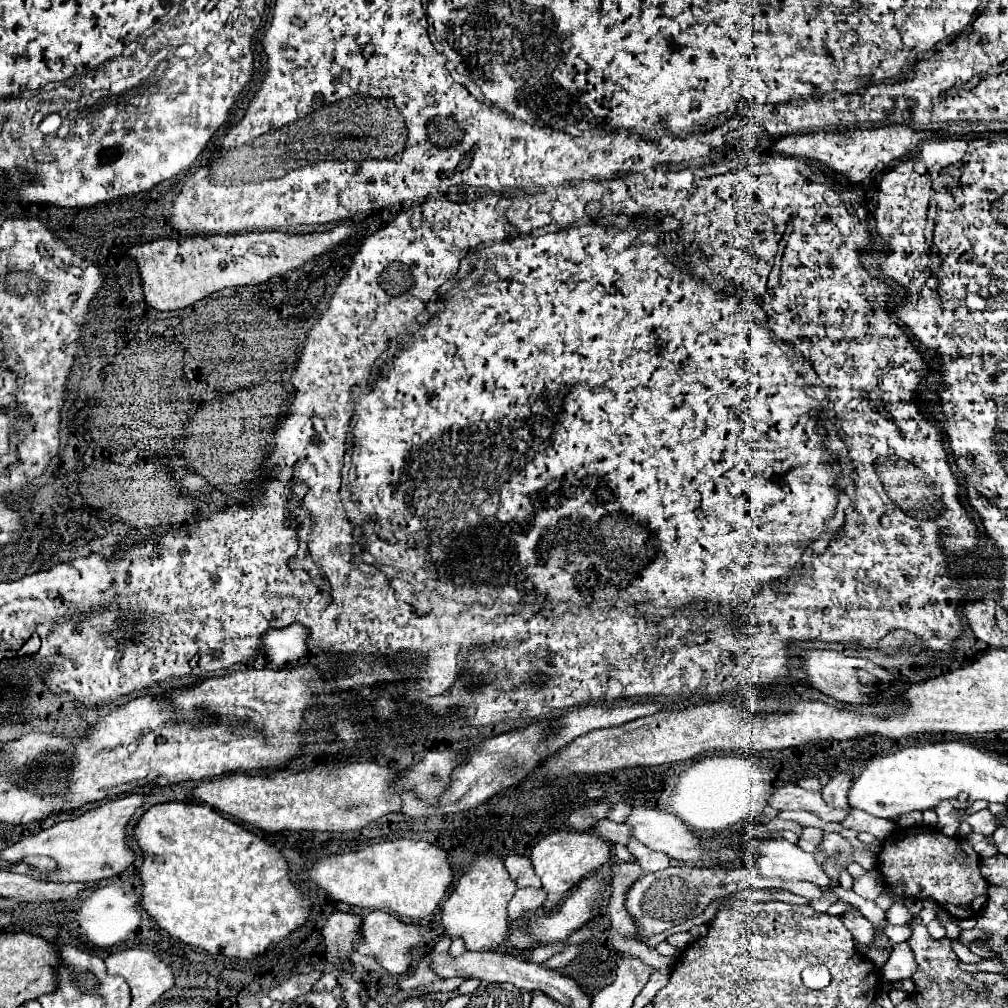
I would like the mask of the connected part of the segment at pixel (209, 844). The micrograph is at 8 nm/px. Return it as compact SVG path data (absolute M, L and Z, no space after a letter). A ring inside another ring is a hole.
M207 804L151 806L135 826L143 850L141 906L171 936L211 954L251 960L305 926L311 900L291 882L285 856Z

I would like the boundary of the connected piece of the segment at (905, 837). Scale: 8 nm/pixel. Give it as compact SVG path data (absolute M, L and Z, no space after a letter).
M931 826L897 830L885 838L877 854L877 870L887 886L901 882L905 886L905 898L931 898L953 918L977 916L987 902L987 882L983 882L979 872L979 854L967 840L949 838Z

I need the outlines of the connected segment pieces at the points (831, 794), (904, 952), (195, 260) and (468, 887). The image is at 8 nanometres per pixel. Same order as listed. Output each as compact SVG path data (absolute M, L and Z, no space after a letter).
M845 772L833 774L831 782L827 786L823 786L823 790L821 790L823 800L833 808L849 810L849 802L847 802L847 792L849 792L849 786L851 786L849 782L851 782L849 774L845 774Z
M907 942L903 944L895 944L893 946L893 952L891 952L891 958L887 960L887 964L881 968L883 972L883 978L885 980L903 980L903 978L911 978L913 972L915 972L917 964L915 964L915 958L913 958L913 952L909 948Z
M339 224L329 232L315 234L283 234L283 232L253 232L239 236L193 236L193 238L163 238L139 244L127 250L139 264L145 302L155 310L187 308L211 292L267 282L271 276L283 276L287 270L301 266L307 260L331 250L355 232L351 224Z
M481 854L469 870L459 878L455 890L445 900L441 908L441 922L445 928L445 936L459 938L465 942L465 950L481 950L481 952L493 952L497 950L509 932L509 920L507 920L507 904L513 898L517 886L511 882L503 860L495 854Z

